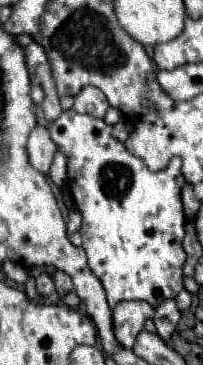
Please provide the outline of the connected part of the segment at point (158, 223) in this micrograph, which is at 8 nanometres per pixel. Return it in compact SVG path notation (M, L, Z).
M68 109L68 111L62 111L62 115L52 121L52 125L48 127L50 131L50 137L52 141L58 145L60 153L66 155L68 159L68 191L76 205L76 209L82 213L82 227L80 227L80 235L82 235L82 247L88 255L88 267L92 269L92 273L100 279L106 295L108 295L108 305L110 309L114 309L120 301L126 301L126 299L134 299L134 301L146 301L150 303L152 307L160 305L162 301L166 299L174 299L182 289L182 267L184 267L184 261L186 261L186 253L184 253L184 247L182 247L182 239L184 239L184 209L182 209L182 187L186 185L186 179L182 175L182 161L180 157L172 157L170 163L162 169L162 171L150 171L142 159L134 157L126 145L122 141L118 141L114 135L112 135L112 125L108 125L104 119L98 119L98 117L92 117L92 115L82 115L82 113L76 113L74 109Z

